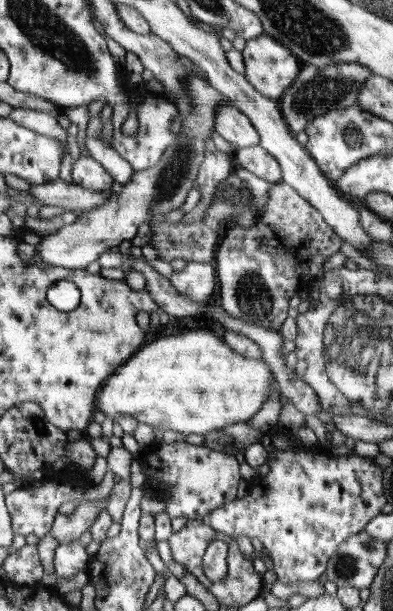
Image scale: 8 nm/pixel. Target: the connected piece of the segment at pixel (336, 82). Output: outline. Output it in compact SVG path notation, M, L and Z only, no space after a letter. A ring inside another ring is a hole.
M340 63L318 68L303 64L292 86L278 101L284 121L288 124L293 134L306 129L306 125L315 117L329 112L342 110L343 108L357 104L359 87L372 73L356 63Z

